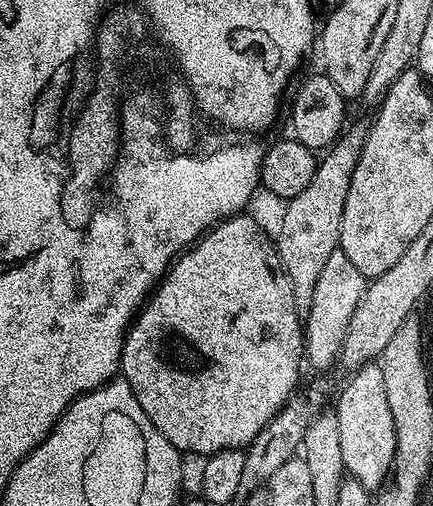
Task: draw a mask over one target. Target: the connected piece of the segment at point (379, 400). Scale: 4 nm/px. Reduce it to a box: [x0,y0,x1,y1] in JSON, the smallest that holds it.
[336,365,396,489]

